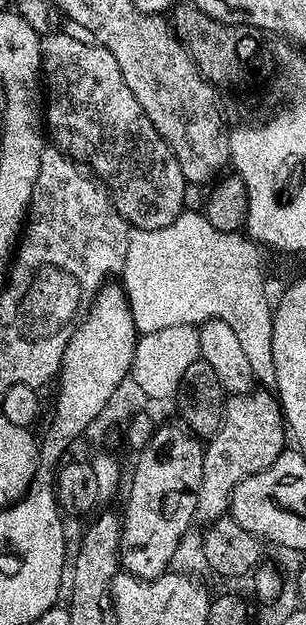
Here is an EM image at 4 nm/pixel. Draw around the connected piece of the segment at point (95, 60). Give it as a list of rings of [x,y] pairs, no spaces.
[[[50,31],[41,37],[41,72],[47,90],[43,117],[52,144],[72,157],[109,190],[113,206],[132,228],[158,229],[167,227],[167,223],[175,223],[177,216],[187,209],[185,176],[171,147],[159,135],[159,131],[155,131],[155,123],[151,123],[143,107],[139,107],[139,99],[131,95],[131,87],[127,87],[127,79],[123,79],[123,71],[119,71],[115,55],[99,44],[57,32]]]

